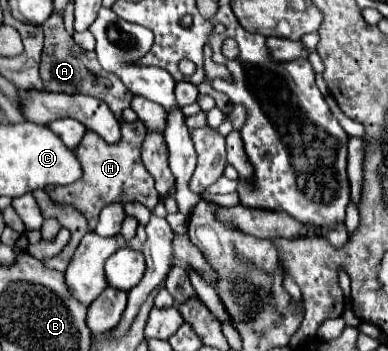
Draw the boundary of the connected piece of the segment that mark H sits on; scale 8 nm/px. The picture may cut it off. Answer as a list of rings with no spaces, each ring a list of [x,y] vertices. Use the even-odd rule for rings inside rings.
[[[139,120],[133,124],[123,122],[123,138],[117,144],[107,144],[101,136],[89,130],[75,150],[83,166],[81,182],[75,182],[71,186],[49,186],[45,188],[45,192],[57,204],[67,204],[73,206],[75,210],[93,210],[93,219],[90,219],[93,220],[93,224],[99,220],[99,212],[113,202],[121,202],[121,204],[141,202],[153,212],[153,208],[159,202],[159,194],[155,190],[155,182],[151,174],[143,170],[143,162],[139,158],[143,140],[145,140],[145,130]]]

